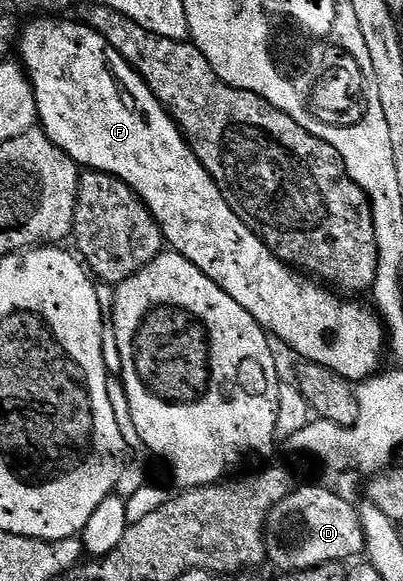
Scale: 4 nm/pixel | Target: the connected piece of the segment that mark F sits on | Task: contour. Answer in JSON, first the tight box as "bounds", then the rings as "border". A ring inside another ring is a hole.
{"bounds":[19,18,387,382],"border":[[[70,18],[30,19],[28,21],[29,25],[27,25],[26,28],[24,25],[23,31],[19,36],[19,52],[21,48],[22,56],[20,59],[23,61],[24,67],[29,73],[29,81],[33,83],[39,127],[41,131],[47,134],[47,138],[51,138],[51,142],[55,142],[55,146],[59,146],[59,150],[66,152],[82,169],[92,170],[94,172],[106,172],[115,178],[119,178],[123,182],[127,182],[127,186],[131,186],[131,190],[135,190],[135,194],[139,194],[141,201],[149,207],[151,214],[156,218],[157,224],[161,228],[161,233],[165,236],[166,245],[168,245],[172,251],[187,257],[195,266],[199,266],[199,270],[203,270],[207,274],[207,278],[214,280],[228,296],[235,298],[235,302],[239,302],[239,306],[243,306],[243,310],[250,312],[270,337],[276,338],[276,336],[278,336],[291,351],[298,352],[298,354],[301,355],[300,359],[302,361],[318,364],[319,366],[327,366],[327,370],[335,370],[335,374],[339,374],[343,378],[354,382],[367,380],[370,376],[378,375],[379,369],[382,367],[382,365],[380,366],[381,355],[386,355],[387,352],[387,329],[385,325],[382,324],[381,317],[377,315],[376,311],[374,311],[372,307],[360,308],[360,306],[353,301],[356,299],[342,298],[336,291],[322,286],[316,279],[310,278],[308,275],[290,268],[289,265],[281,261],[279,257],[237,217],[235,210],[231,210],[231,206],[227,202],[227,198],[219,190],[215,178],[211,178],[211,174],[207,174],[207,170],[201,165],[199,158],[193,152],[193,147],[191,147],[189,141],[186,140],[185,134],[181,130],[181,125],[173,119],[172,114],[169,113],[169,109],[166,108],[165,105],[161,103],[159,97],[153,93],[153,89],[149,87],[148,82],[121,57],[119,50],[115,50],[115,46],[111,46],[111,42],[107,42],[107,38],[103,38],[103,34],[99,34],[94,28],[89,27],[89,25],[84,22],[78,22],[78,24],[76,24],[75,21],[69,19]]]}

